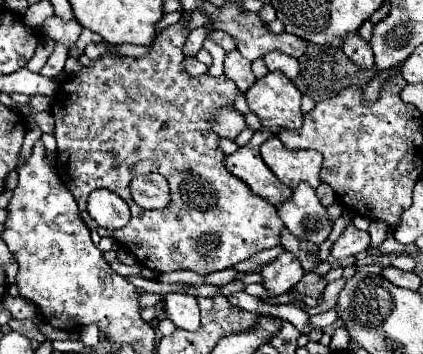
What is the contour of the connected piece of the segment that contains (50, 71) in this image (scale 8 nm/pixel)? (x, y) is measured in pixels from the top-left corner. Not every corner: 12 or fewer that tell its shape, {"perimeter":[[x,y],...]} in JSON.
{"perimeter":[[56,43],[54,53],[40,74],[55,77],[62,73],[68,47]]}

